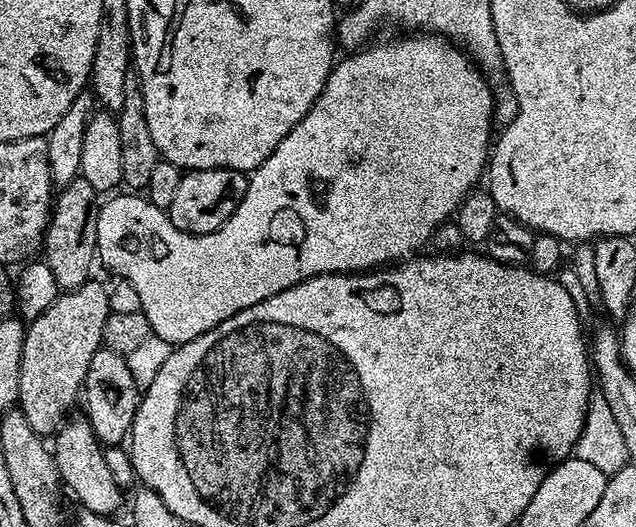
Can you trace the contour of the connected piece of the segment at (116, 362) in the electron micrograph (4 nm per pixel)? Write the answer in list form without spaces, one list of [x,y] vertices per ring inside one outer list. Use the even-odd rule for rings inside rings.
[[[101,347],[90,359],[88,374],[82,390],[83,412],[94,427],[94,435],[101,445],[123,446],[129,440],[136,408],[140,406],[141,388],[136,384],[134,375],[130,375],[127,356]]]

